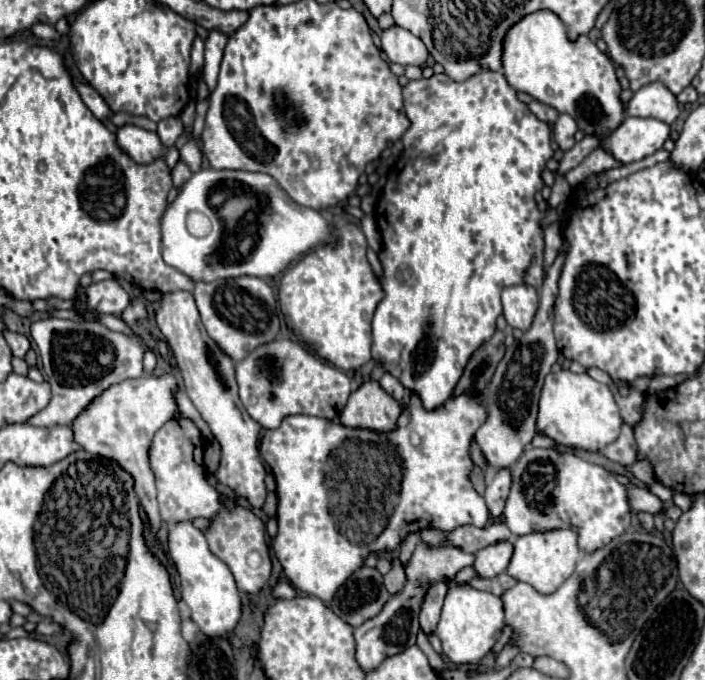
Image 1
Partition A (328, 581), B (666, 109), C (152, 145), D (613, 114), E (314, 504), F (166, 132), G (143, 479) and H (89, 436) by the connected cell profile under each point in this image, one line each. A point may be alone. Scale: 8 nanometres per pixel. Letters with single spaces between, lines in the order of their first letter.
A E
B
C
D
F
G H

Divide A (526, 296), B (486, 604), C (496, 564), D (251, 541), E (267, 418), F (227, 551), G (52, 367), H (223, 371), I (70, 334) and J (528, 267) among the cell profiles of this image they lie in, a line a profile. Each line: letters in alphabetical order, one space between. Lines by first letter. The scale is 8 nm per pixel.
A
B
C
D F
E
G I
H
J

